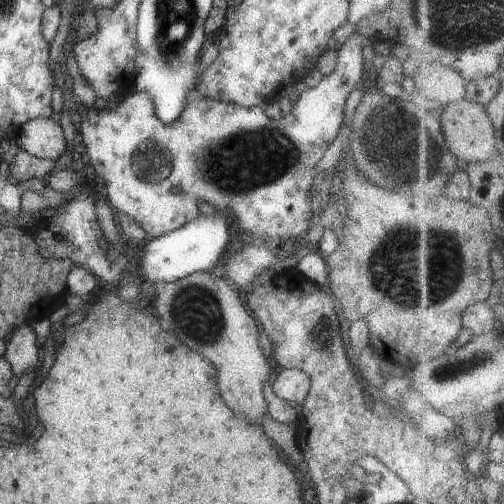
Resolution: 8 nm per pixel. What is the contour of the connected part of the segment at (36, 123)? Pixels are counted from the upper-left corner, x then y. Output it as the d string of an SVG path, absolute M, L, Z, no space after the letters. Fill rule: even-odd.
M39 117L26 122L14 142L38 159L58 159L67 150L61 124L50 117Z

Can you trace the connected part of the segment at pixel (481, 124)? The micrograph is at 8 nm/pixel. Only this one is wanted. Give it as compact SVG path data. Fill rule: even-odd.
M465 99L441 107L439 115L450 150L466 162L488 162L499 155L497 128L486 106Z

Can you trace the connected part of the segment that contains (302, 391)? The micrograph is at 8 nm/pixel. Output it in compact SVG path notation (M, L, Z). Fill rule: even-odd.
M283 369L276 376L276 380L272 384L272 390L278 398L291 405L300 406L308 396L310 386L310 376L302 370Z

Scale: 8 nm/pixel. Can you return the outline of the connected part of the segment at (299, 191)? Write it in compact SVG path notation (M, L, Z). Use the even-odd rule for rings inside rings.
M354 30L354 32L346 38L346 42L336 50L338 60L336 61L334 70L332 70L328 76L324 76L322 82L320 82L318 86L304 90L304 92L300 94L297 102L293 103L293 111L283 118L276 120L268 118L262 107L244 108L234 103L226 103L213 99L206 102L206 98L204 98L202 94L193 93L189 94L188 106L184 108L180 117L170 123L164 123L155 116L155 107L151 101L151 97L143 91L124 93L121 96L121 101L118 106L112 108L112 110L87 109L88 112L86 112L86 116L84 116L82 122L80 122L80 130L82 132L81 140L86 146L86 152L90 157L90 161L92 161L92 166L96 171L96 175L98 175L98 180L105 184L104 196L110 207L114 212L122 212L128 215L129 218L134 218L136 223L138 223L143 229L143 232L146 232L146 235L153 239L163 236L166 232L173 232L178 228L182 228L186 222L194 220L194 218L198 216L198 212L200 212L200 210L198 210L198 202L200 202L200 200L210 202L210 204L212 204L214 208L218 208L218 210L226 210L226 208L230 208L230 210L234 212L234 216L238 218L238 226L240 226L242 230L252 232L254 236L261 237L268 242L274 240L286 240L309 232L311 229L313 212L311 202L307 200L306 195L310 194L310 190L314 183L314 167L320 162L326 150L328 150L329 145L334 142L339 134L339 129L345 119L344 107L346 99L350 92L355 88L365 86L362 81L364 74L363 65L366 63L363 58L363 47L365 46L367 36L364 36L365 34L362 34L361 32L357 33L356 31L357 30ZM174 186L180 186L180 192L178 192L178 194L172 192Z

